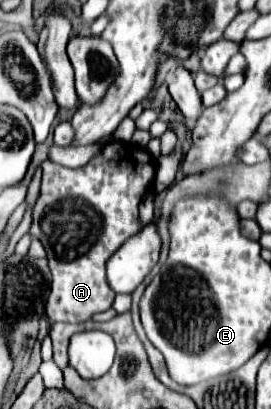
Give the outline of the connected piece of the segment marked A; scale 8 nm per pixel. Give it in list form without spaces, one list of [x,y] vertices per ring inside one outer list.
[[[110,141],[102,147],[98,155],[94,155],[84,167],[68,169],[54,161],[42,163],[42,189],[40,197],[32,209],[32,227],[30,235],[40,239],[48,253],[48,267],[52,273],[52,289],[46,303],[46,313],[50,323],[66,321],[66,323],[82,323],[88,321],[94,313],[106,311],[112,307],[114,291],[106,279],[106,261],[116,253],[116,249],[134,233],[142,229],[138,223],[138,205],[142,195],[146,195],[154,183],[156,167],[152,155],[134,145],[122,141]]]

